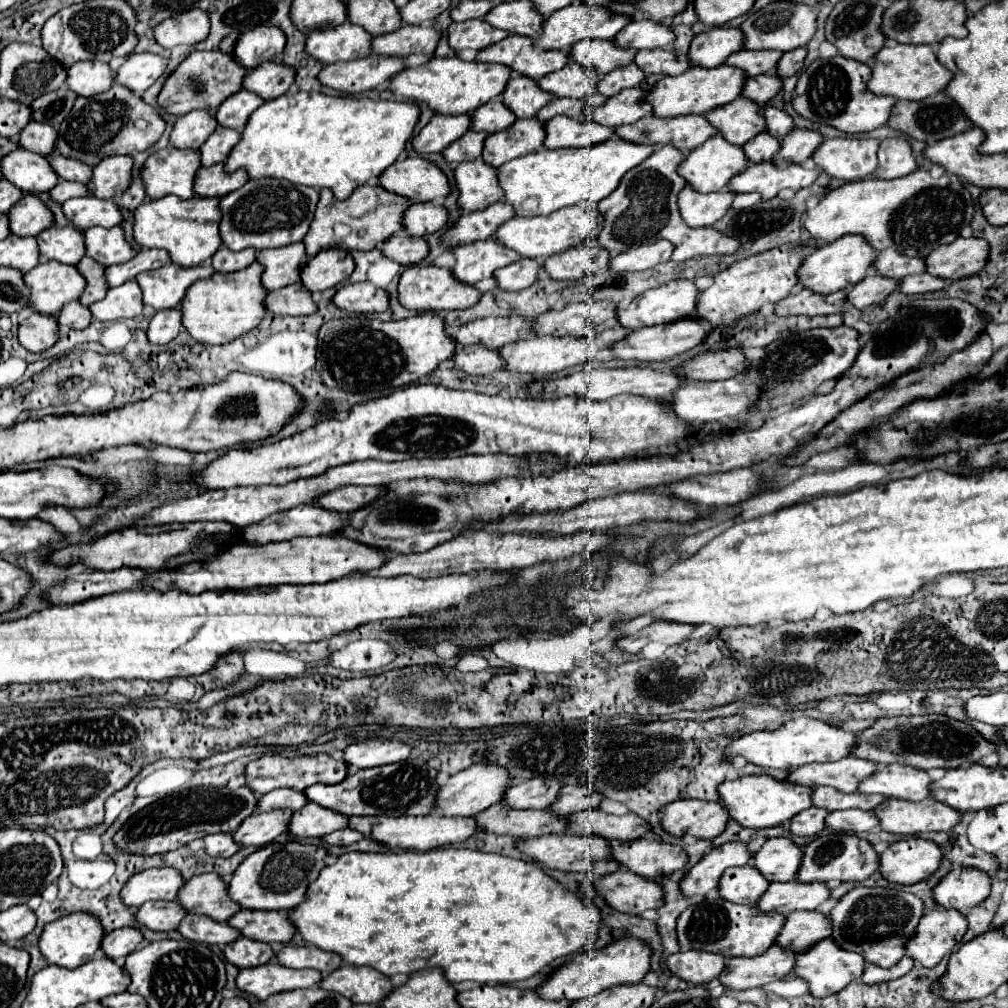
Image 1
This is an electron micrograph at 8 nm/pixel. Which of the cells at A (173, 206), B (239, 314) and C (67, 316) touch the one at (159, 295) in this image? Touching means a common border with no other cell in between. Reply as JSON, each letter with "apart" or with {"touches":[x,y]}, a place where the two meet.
{"A":{"touches":[184,266]},"B":{"touches":[193,284]},"C":"apart"}

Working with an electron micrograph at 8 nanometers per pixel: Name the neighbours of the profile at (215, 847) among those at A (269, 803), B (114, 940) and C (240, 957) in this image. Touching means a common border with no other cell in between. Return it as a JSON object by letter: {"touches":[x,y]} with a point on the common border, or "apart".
{"A":"apart","B":"apart","C":"apart"}

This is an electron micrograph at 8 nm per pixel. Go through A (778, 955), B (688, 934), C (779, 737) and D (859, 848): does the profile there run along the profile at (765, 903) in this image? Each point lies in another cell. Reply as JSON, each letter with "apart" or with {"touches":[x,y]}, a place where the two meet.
{"A":"apart","B":{"touches":[770,912]},"C":"apart","D":{"touches":[812,881]}}

